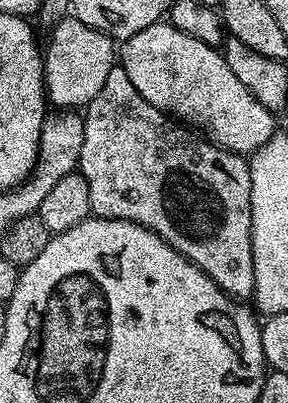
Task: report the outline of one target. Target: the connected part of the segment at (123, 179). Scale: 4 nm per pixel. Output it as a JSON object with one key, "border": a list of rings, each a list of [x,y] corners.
{"border":[[[120,67],[113,68],[111,75],[107,75],[103,87],[99,87],[99,95],[95,95],[95,99],[89,101],[83,116],[85,130],[83,131],[83,151],[81,152],[79,172],[83,175],[83,179],[87,179],[87,191],[91,191],[89,207],[92,216],[134,221],[136,225],[150,229],[152,233],[159,234],[168,245],[175,247],[175,251],[183,254],[188,261],[198,265],[224,293],[228,293],[234,299],[252,298],[255,287],[255,271],[253,270],[253,228],[251,227],[251,175],[249,174],[248,160],[242,154],[231,153],[228,149],[213,144],[204,136],[190,131],[184,124],[178,123],[169,114],[162,113],[160,109],[147,103],[147,99],[143,99],[143,95],[139,95],[139,91],[135,91],[135,83],[131,83],[131,79],[127,79],[127,71]]]}

